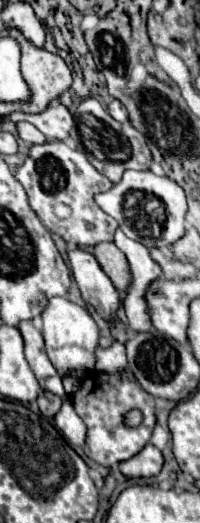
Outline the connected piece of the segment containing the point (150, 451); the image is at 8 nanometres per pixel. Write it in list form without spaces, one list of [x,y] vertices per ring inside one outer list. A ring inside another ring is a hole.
[[[148,444],[136,456],[122,462],[118,468],[126,478],[150,478],[162,470],[162,464],[164,464],[162,452],[156,446]]]

